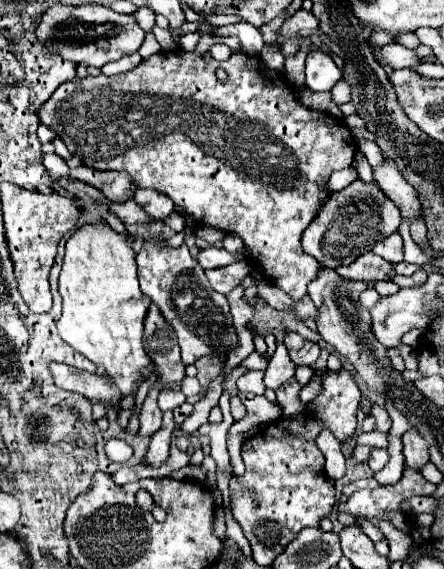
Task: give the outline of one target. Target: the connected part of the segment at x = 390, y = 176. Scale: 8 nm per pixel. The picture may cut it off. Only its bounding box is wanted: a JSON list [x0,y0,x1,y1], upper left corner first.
[373,160,421,220]

